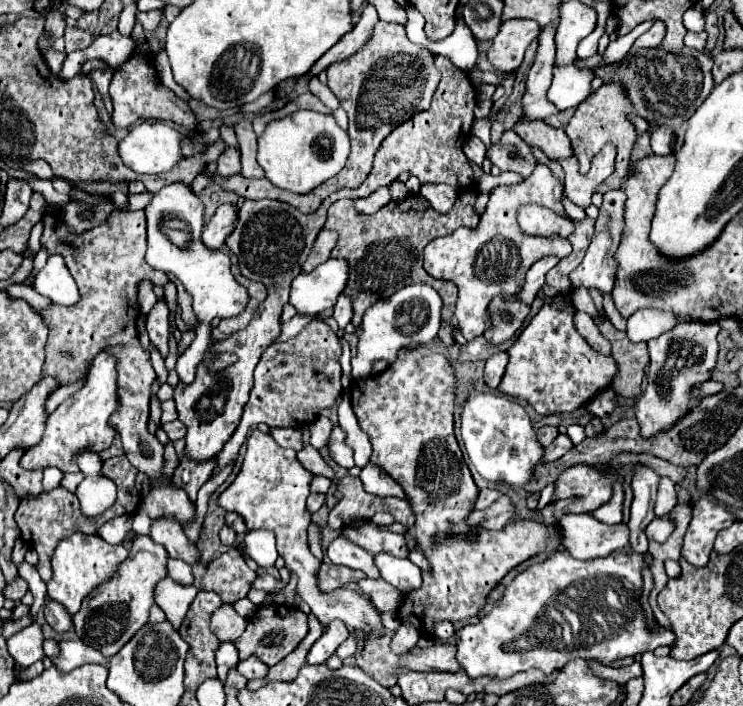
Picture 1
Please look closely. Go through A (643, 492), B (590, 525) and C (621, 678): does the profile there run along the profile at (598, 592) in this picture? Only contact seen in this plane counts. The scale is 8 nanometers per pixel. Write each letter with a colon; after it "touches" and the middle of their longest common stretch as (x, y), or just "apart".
A: touches (637, 551)
B: touches (593, 557)
C: touches (599, 661)

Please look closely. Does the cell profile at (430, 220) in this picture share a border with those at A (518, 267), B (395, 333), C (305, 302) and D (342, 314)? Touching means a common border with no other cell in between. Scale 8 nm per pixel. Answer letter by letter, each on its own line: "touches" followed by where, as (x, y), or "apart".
A: touches (446, 235)
B: touches (417, 283)
C: touches (347, 269)
D: touches (351, 304)

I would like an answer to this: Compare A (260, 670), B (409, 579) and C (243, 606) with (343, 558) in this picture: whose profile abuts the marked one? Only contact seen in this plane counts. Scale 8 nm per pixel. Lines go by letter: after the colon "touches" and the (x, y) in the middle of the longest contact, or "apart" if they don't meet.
A: apart
B: touches (375, 567)
C: apart

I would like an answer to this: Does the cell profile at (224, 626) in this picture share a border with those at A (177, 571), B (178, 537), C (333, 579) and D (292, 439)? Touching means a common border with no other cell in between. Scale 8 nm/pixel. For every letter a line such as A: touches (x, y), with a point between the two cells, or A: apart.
A: apart
B: apart
C: apart
D: apart

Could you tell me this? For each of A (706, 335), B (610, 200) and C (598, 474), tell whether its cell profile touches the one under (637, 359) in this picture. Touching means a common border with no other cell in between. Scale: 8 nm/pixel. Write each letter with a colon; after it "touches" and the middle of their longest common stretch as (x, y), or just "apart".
A: touches (649, 359)
B: touches (598, 289)
C: apart

